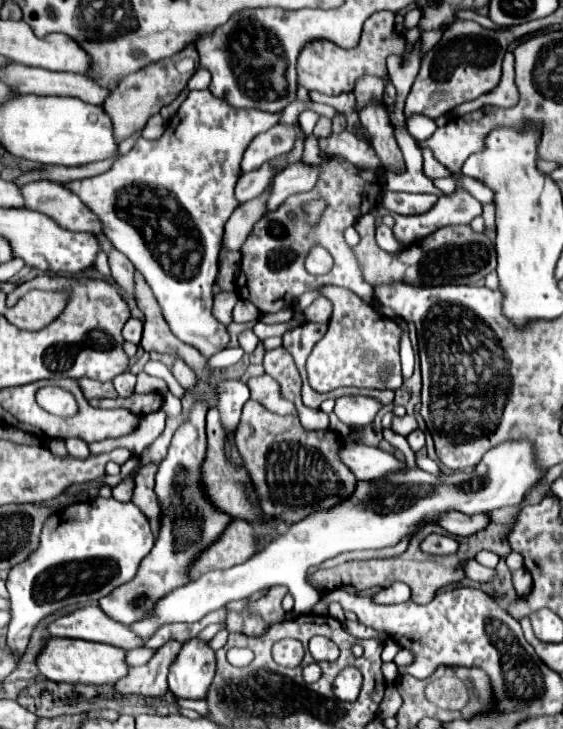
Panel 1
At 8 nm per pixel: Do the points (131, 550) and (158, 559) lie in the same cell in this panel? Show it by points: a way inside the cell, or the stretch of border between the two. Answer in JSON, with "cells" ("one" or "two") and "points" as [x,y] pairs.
{"cells":"two","points":[[97,604],[100,599],[111,595],[115,588],[122,587],[123,584],[134,579],[143,558],[148,556],[154,548],[156,537]]}

